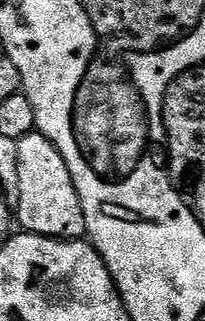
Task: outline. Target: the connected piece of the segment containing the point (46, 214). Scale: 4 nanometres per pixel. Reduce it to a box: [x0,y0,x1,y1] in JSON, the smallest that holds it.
[16,132,87,240]

